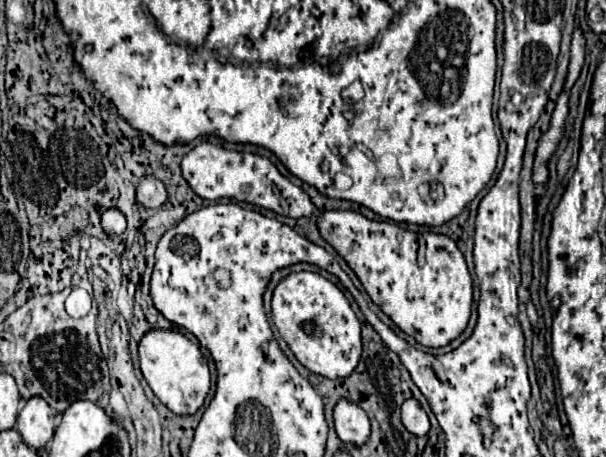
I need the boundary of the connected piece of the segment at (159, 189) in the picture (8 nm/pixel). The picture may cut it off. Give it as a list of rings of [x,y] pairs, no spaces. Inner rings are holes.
[[[145,176],[139,184],[137,198],[145,208],[159,208],[167,202],[167,188],[155,176]]]

